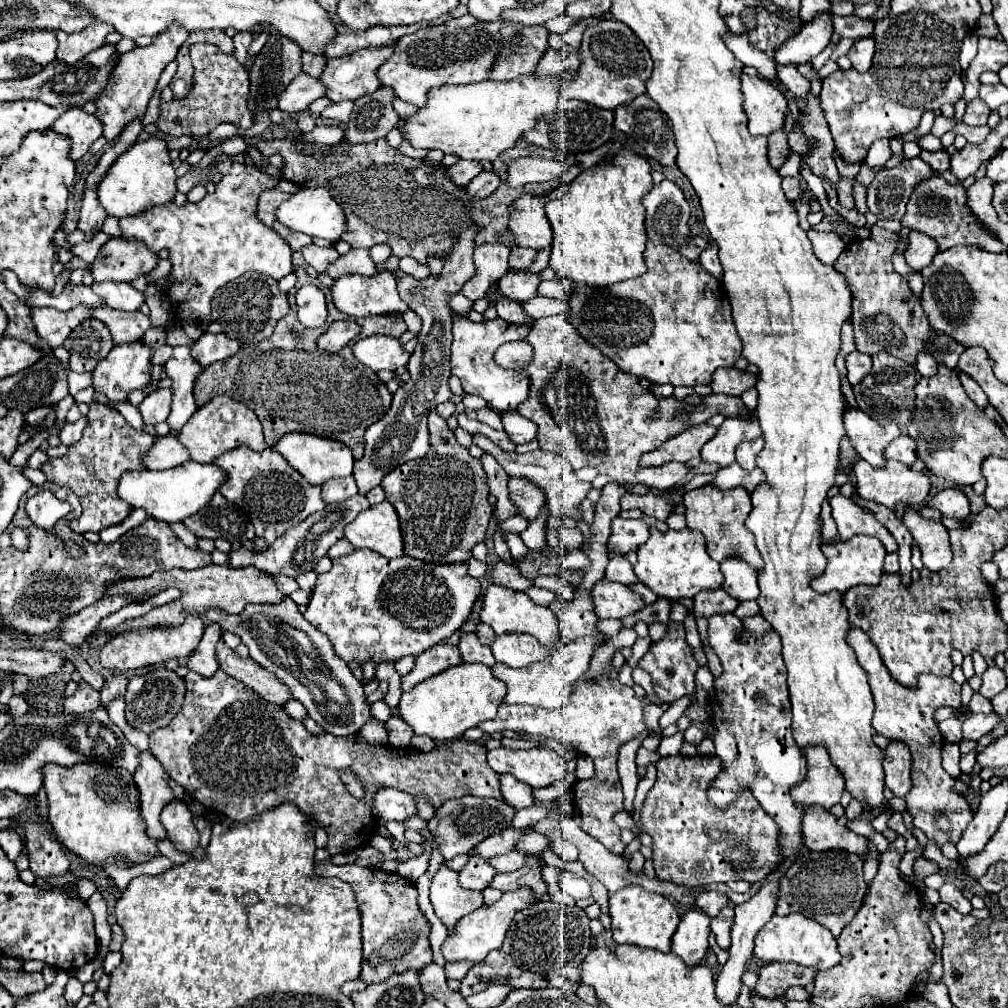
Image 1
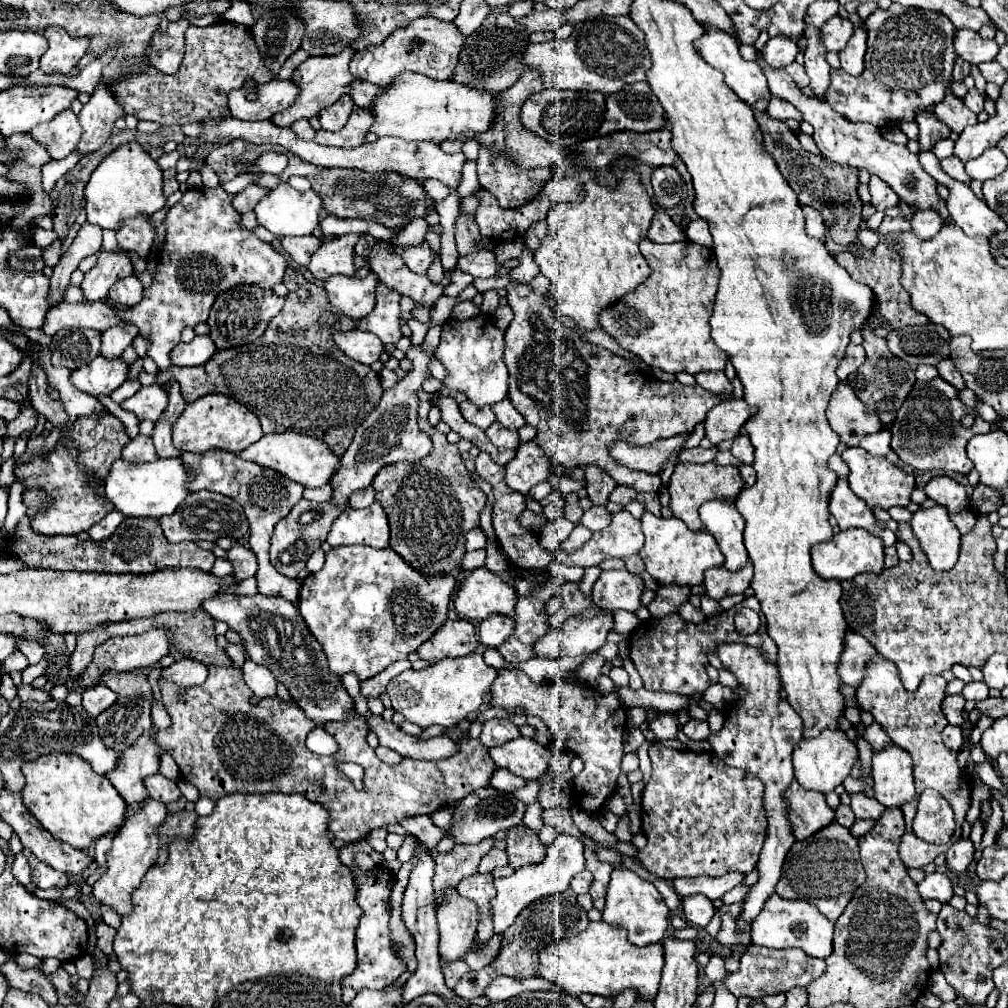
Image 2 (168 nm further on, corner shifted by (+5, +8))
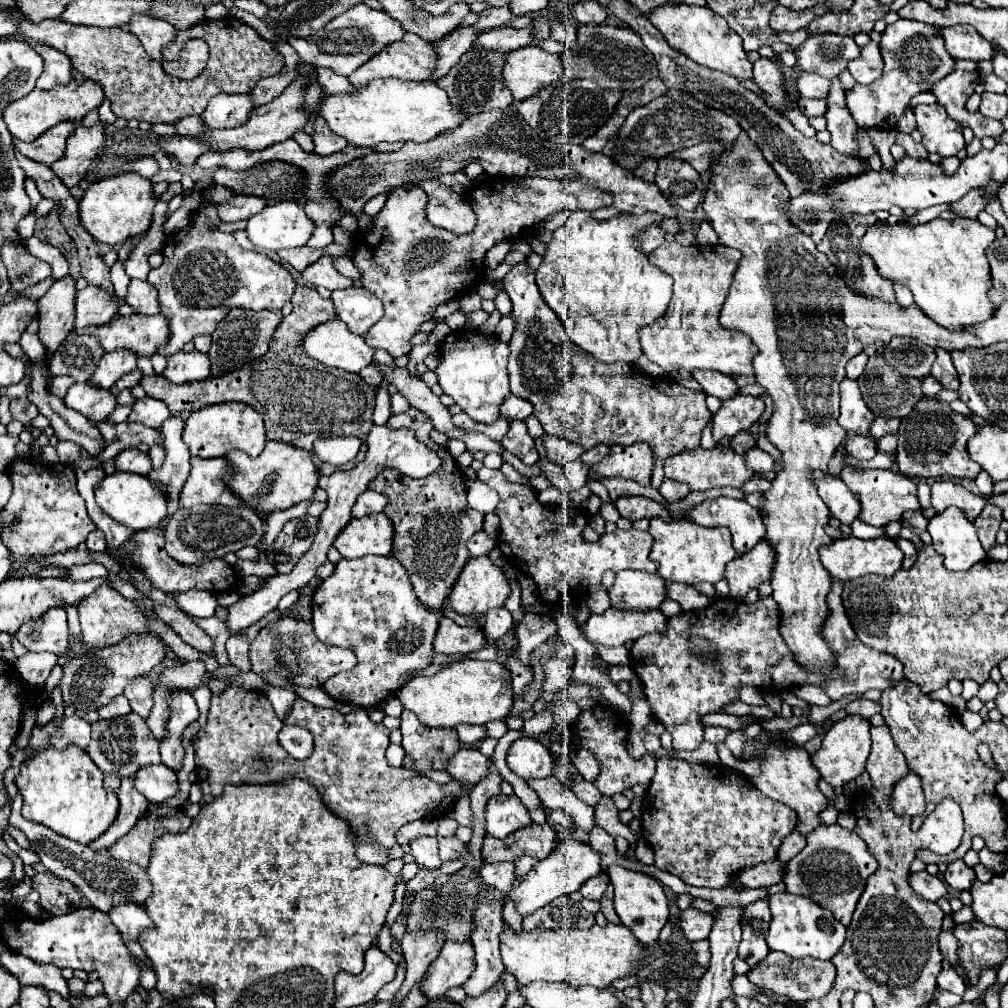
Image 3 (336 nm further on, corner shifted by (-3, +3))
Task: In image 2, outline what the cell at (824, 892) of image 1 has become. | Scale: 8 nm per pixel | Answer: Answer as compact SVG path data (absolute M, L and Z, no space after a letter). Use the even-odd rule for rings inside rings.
M833 822L825 830L819 830L811 838L797 840L793 850L789 850L789 858L785 860L785 870L781 882L777 884L777 894L787 900L803 900L813 904L821 914L825 914L831 922L835 922L855 890L865 882L865 870L859 858L859 842L847 828Z

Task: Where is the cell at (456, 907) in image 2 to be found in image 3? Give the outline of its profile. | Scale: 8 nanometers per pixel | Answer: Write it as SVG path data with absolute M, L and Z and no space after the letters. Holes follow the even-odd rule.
M445 943L441 955L433 961L421 981L421 993L427 999L443 997L447 989L459 987L475 969L475 951L471 943Z

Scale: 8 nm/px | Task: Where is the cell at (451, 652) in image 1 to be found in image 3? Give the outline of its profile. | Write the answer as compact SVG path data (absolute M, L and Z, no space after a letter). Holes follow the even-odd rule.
M443 617L439 621L437 637L435 637L435 653L473 653L487 645L485 633L479 627L461 627L455 621Z

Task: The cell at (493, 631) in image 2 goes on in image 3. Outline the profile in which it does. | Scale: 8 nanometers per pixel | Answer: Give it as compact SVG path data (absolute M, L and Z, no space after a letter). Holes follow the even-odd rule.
M497 607L493 611L485 613L485 635L489 641L497 641L501 637L505 637L511 629L513 629L513 615L505 609L505 607Z

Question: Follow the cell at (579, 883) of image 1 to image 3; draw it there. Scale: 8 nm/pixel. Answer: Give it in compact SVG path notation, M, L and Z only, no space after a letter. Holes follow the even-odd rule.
M593 877L593 879L587 879L587 881L585 881L585 885L581 887L581 893L583 893L583 897L587 897L587 899L599 901L599 899L603 897L607 885L609 885L609 881L607 881L605 877Z

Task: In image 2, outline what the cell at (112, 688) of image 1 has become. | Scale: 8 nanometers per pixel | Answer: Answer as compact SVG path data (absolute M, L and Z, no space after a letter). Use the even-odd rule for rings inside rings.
M103 684L87 688L81 696L83 696L83 708L91 716L99 716L103 710L107 710L117 700L117 694Z

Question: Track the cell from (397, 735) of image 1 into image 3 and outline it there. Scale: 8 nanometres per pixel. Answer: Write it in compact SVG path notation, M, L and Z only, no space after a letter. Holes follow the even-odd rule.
M403 711L401 715L401 733L405 755L413 759L413 769L421 775L427 769L443 771L461 747L455 729L425 727L411 711Z

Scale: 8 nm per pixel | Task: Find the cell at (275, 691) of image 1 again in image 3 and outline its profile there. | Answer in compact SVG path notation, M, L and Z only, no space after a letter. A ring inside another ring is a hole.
M107 583L97 587L97 591L93 591L93 595L89 595L87 599L81 599L77 603L77 611L81 619L81 639L87 649L101 649L103 645L113 645L131 633L149 633L147 619L139 611L139 607L135 607L133 601L121 597Z

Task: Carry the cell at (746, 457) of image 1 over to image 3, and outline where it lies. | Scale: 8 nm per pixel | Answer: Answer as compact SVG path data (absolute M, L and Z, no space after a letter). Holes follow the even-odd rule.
M759 447L749 449L749 451L745 453L745 457L747 457L747 465L749 465L755 473L769 473L769 471L775 469L773 457L771 457L769 453L765 453L763 449L759 449Z

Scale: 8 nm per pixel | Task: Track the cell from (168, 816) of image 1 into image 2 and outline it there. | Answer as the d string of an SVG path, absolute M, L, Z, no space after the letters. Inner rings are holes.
M153 774L145 778L145 788L149 796L157 802L177 802L181 798L181 790L177 788L177 784L163 774Z

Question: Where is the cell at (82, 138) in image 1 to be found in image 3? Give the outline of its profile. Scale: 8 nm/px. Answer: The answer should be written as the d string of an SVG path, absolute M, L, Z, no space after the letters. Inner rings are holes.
M65 121L65 123L53 125L49 131L45 131L43 135L39 135L31 143L13 139L13 145L25 157L29 157L29 159L33 159L37 163L51 165L51 163L55 163L65 153L63 149L65 149L65 141L69 137L69 131L73 131L73 123Z

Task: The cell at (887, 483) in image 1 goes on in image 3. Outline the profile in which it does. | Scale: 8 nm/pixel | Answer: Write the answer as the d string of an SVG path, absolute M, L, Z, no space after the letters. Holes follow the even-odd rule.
M845 467L841 471L841 481L855 493L855 497L861 503L861 511L859 511L859 519L863 523L869 523L873 527L885 527L891 521L899 521L903 511L917 511L919 509L919 499L917 499L917 485L901 475L901 473L893 473L889 469L857 469L857 467Z

